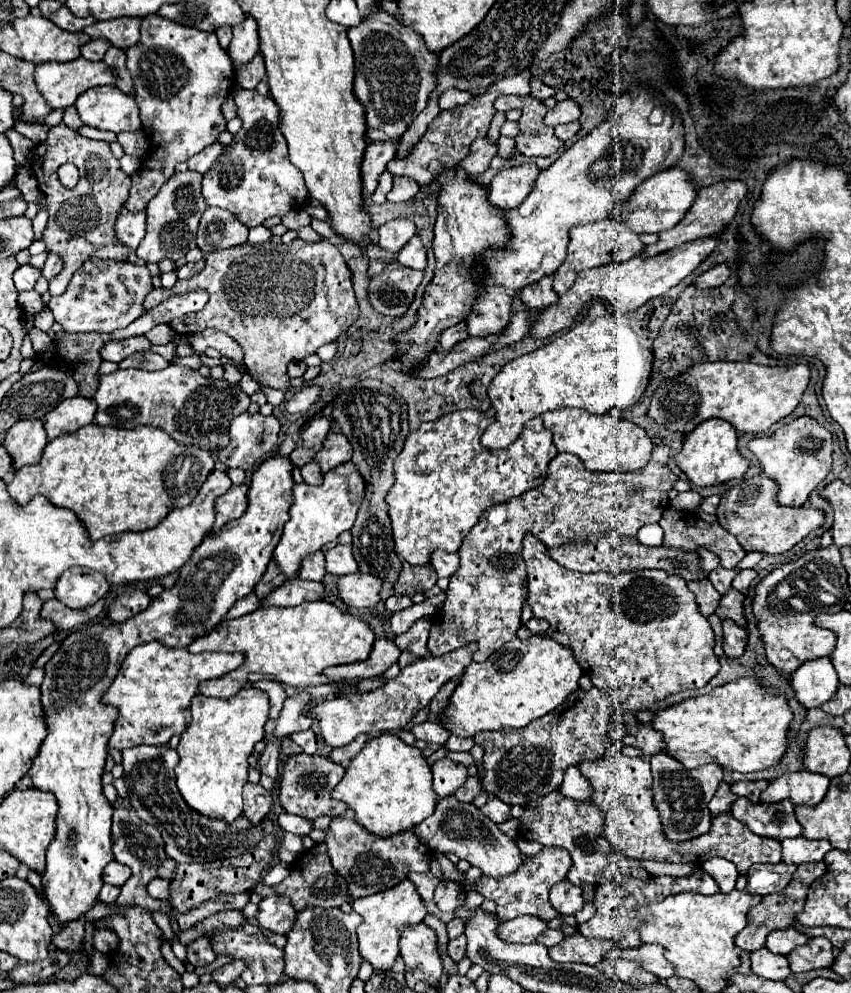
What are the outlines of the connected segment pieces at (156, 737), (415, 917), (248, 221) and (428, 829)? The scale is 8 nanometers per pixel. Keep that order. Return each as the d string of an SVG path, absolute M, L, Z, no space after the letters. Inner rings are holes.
M157 641L137 645L125 657L115 681L111 683L111 687L101 697L101 701L105 701L105 705L119 709L119 717L115 719L115 731L109 739L109 747L123 751L123 749L137 747L137 745L165 745L165 743L169 743L169 739L173 735L181 735L185 731L189 717L191 717L189 701L197 693L199 683L205 679L221 677L225 673L237 669L243 663L243 659L245 657L241 653L211 653L211 651L207 651L207 653L191 655L187 649L169 649Z
M409 879L401 881L401 885L385 891L385 893L375 893L373 897L363 897L361 901L355 901L353 911L357 911L363 917L363 923L357 927L359 953L361 953L363 961L371 963L375 973L383 973L383 971L391 969L393 961L399 955L397 941L399 941L403 929L409 925L421 923L427 915L425 903Z
M247 89L237 91L235 103L243 127L203 175L203 197L207 205L231 211L245 227L257 227L269 217L283 217L301 203L307 203L309 193L301 171L291 165L287 157L287 143L279 129L277 103L271 97Z
M455 795L437 799L435 813L431 817L427 817L421 825L417 825L415 833L435 853L451 851L459 859L469 861L471 865L479 867L483 871L483 875L493 877L493 879L513 873L523 859L513 839L503 835L499 831L499 827L493 821L489 821L489 817L485 817L473 803L461 803L455 799Z

